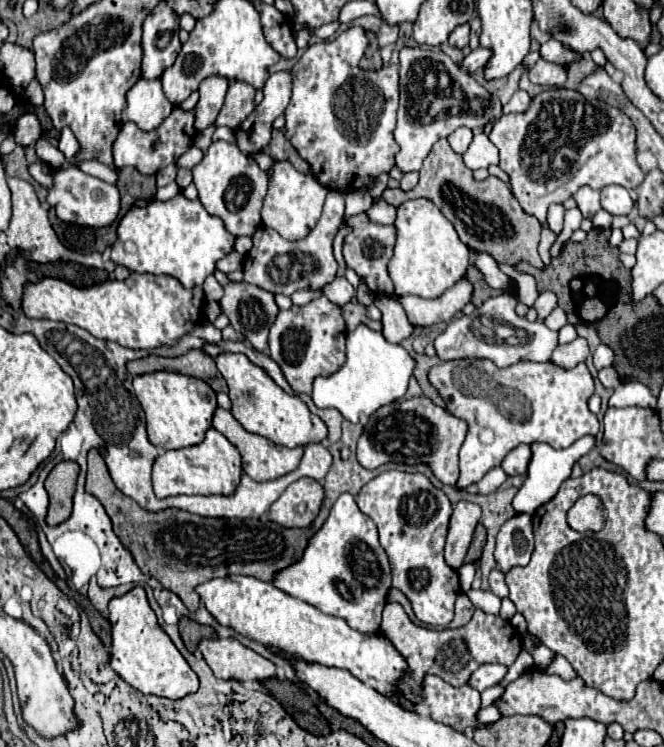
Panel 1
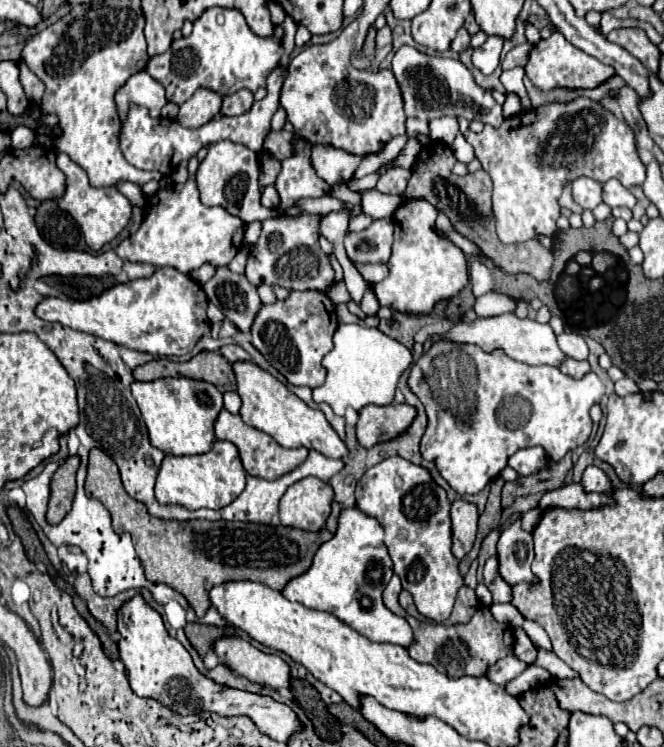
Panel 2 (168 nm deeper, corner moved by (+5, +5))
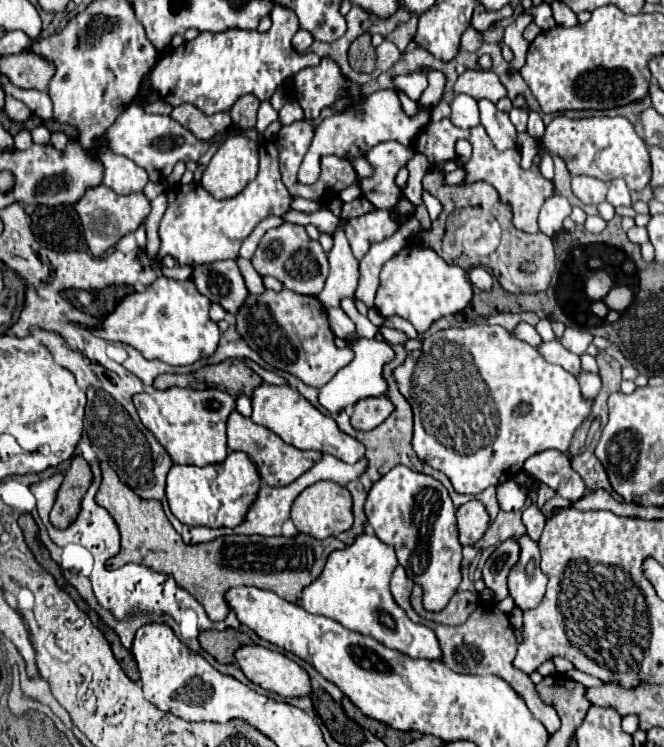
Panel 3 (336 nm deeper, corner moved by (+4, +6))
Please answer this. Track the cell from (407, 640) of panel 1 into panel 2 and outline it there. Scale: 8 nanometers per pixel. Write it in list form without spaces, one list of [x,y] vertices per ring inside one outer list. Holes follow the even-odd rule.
[[[392,575],[390,583],[384,589],[384,605],[404,617],[410,627],[414,629],[414,637],[416,641],[410,645],[410,657],[420,661],[420,663],[430,663],[432,667],[436,667],[440,673],[446,673],[448,677],[464,677],[464,675],[474,675],[474,677],[484,677],[488,667],[492,667],[498,659],[506,657],[508,653],[512,653],[512,645],[514,645],[514,629],[508,623],[496,623],[496,619],[492,617],[488,607],[480,607],[472,621],[466,625],[434,625],[434,623],[424,623],[418,621],[414,617],[410,617],[398,603],[398,593],[402,591],[400,585],[400,577]],[[496,625],[498,625],[498,639],[496,639]]]

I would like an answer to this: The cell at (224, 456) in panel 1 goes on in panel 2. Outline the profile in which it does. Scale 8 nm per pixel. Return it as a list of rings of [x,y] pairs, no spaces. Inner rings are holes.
[[[216,441],[212,451],[192,457],[168,455],[162,461],[156,479],[156,499],[162,505],[182,505],[190,511],[194,509],[222,509],[230,505],[246,487],[246,471],[240,463],[236,445],[228,441]]]

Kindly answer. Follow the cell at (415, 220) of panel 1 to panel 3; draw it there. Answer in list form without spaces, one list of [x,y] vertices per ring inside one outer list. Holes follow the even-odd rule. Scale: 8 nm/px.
[[[413,240],[385,262],[375,308],[383,318],[397,314],[411,322],[417,332],[425,332],[435,320],[461,312],[471,302],[471,296],[473,286],[461,266],[447,264],[433,248],[427,248]]]

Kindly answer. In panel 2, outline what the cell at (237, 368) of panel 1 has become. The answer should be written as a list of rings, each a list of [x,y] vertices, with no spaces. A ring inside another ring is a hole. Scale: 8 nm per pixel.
[[[232,363],[232,367],[236,373],[236,381],[238,381],[238,393],[242,397],[240,417],[250,427],[268,433],[282,447],[306,447],[306,449],[314,449],[332,459],[348,457],[346,443],[330,427],[330,423],[326,421],[326,417],[320,409],[310,409],[282,381],[272,377],[268,371],[260,369],[256,363]],[[254,409],[258,409],[258,421],[252,421]]]

